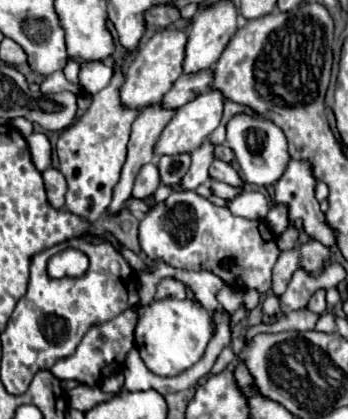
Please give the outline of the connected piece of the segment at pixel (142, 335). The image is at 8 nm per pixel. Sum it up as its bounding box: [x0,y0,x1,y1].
[135,300,213,376]

